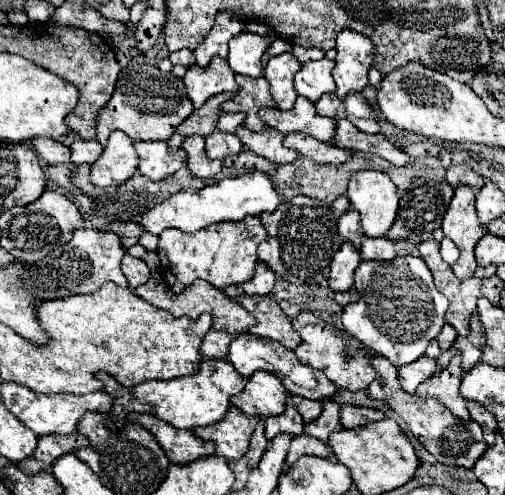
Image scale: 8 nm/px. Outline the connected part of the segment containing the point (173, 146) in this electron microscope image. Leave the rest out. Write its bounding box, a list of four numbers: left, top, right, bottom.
[167,92,233,152]

